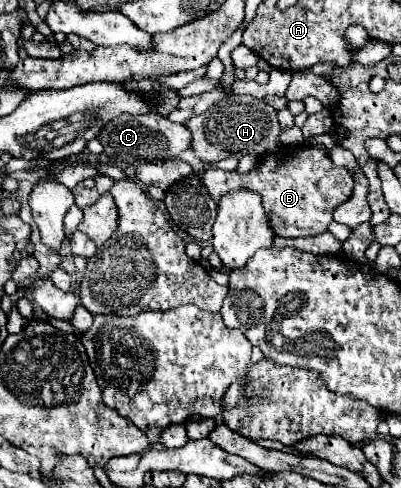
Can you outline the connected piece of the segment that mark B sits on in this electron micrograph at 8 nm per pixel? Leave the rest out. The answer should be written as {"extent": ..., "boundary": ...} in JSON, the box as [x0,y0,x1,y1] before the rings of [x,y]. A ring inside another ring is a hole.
{"extent":[204,146,354,238],"boundary":[[[282,146],[278,152],[262,156],[260,164],[250,172],[240,174],[238,170],[226,172],[220,168],[208,168],[204,172],[204,184],[208,194],[218,202],[224,194],[234,188],[252,188],[262,194],[262,206],[270,218],[270,224],[278,236],[298,238],[316,236],[328,230],[336,206],[352,196],[354,182],[346,168],[336,166],[328,152],[316,146]]]}

